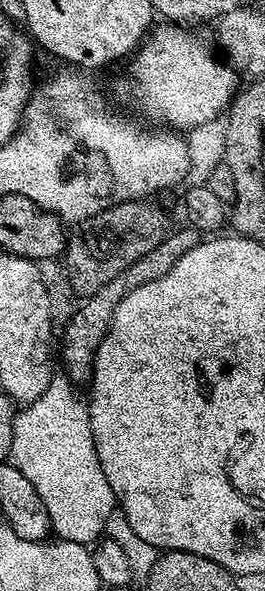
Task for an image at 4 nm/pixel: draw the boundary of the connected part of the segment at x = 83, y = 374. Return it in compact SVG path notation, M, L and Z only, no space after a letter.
M168 232L164 241L157 243L157 247L153 247L153 251L141 255L141 259L137 259L137 263L125 267L125 271L121 271L121 275L117 275L117 279L109 279L109 283L105 283L105 287L97 287L97 291L93 291L78 302L80 304L79 310L68 319L63 331L63 345L59 347L60 360L62 357L63 363L67 367L66 376L72 382L90 382L91 374L95 371L95 356L109 331L111 320L121 303L121 299L125 299L125 295L137 291L137 287L141 287L145 283L153 283L157 279L169 275L169 271L173 271L177 259L181 259L181 255L185 255L200 243L201 237L198 232L175 232Z

